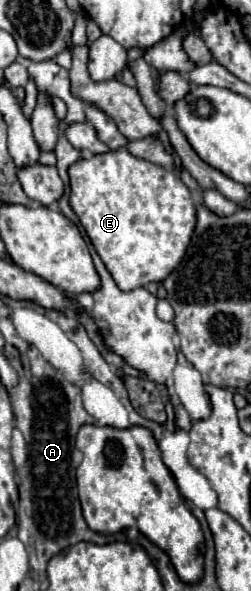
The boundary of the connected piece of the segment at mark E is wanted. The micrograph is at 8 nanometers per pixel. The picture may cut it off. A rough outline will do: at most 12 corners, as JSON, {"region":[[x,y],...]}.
{"region":[[126,149],[70,169],[70,207],[122,291],[182,261],[196,207]]}

